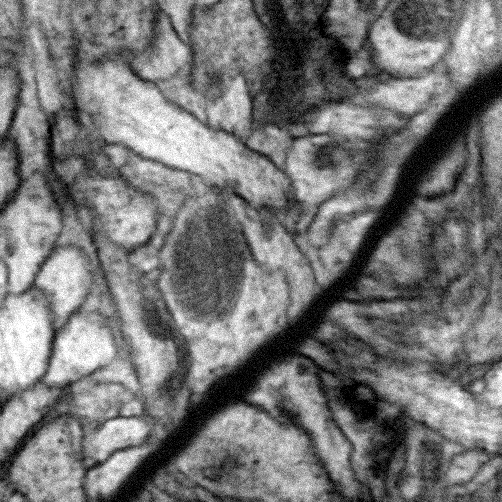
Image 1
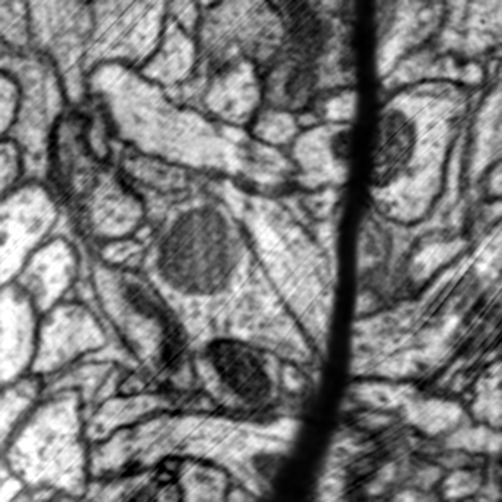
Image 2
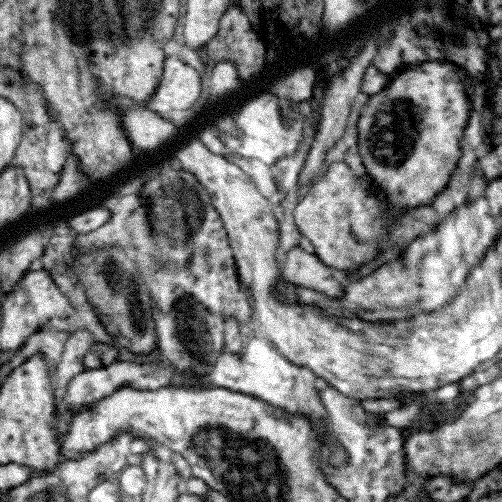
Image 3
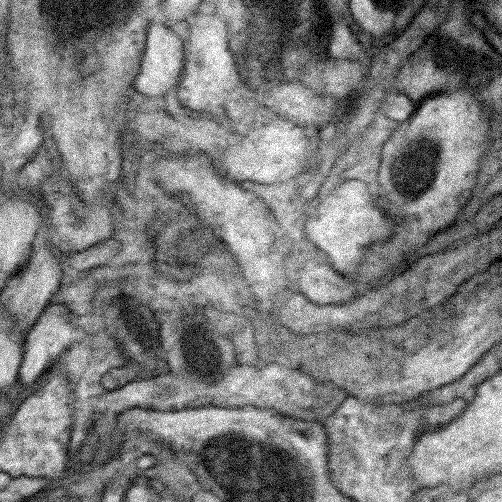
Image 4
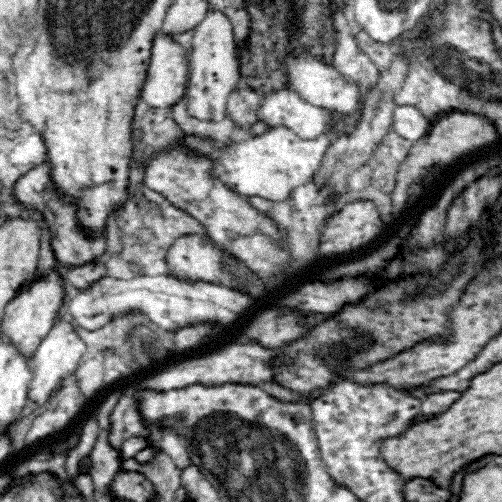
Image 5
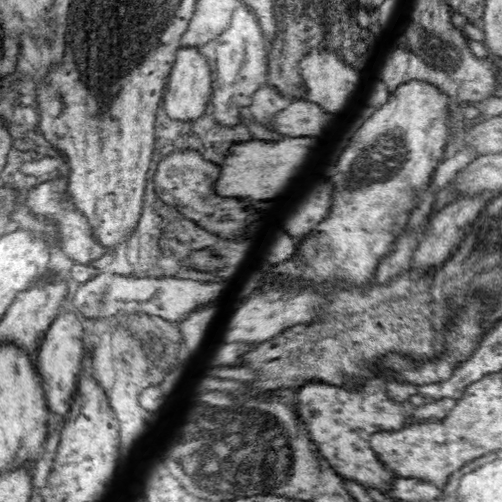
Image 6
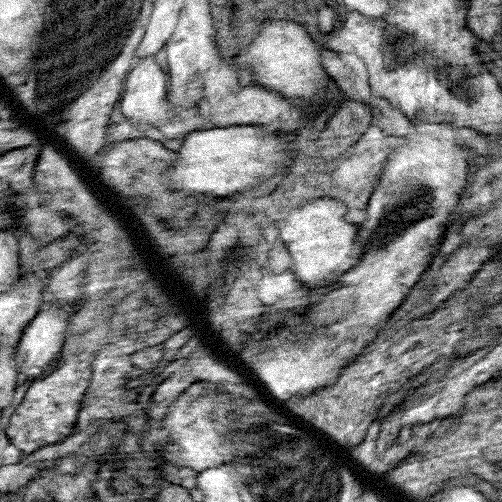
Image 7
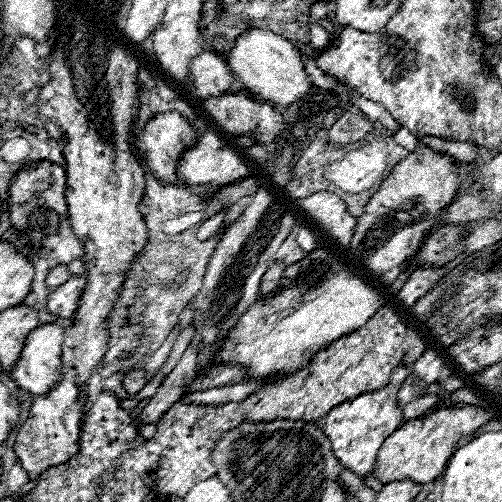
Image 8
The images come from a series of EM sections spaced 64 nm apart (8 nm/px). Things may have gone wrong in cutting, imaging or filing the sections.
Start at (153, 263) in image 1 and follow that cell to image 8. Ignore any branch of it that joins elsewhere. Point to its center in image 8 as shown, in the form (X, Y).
(57, 276)

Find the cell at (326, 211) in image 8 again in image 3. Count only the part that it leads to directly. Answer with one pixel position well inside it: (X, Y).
(336, 216)

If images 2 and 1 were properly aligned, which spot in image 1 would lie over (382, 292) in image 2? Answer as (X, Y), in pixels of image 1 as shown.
(400, 279)

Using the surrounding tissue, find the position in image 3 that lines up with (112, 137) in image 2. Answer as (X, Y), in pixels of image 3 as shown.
(119, 152)

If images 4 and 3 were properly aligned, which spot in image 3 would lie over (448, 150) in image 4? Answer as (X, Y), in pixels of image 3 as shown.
(426, 120)

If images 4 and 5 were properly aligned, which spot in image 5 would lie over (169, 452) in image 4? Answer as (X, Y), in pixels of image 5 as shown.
(157, 435)

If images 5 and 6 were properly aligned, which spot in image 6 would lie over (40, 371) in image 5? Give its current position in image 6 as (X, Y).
(53, 366)

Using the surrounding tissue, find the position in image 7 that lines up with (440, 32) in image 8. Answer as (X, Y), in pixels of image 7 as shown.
(434, 25)

